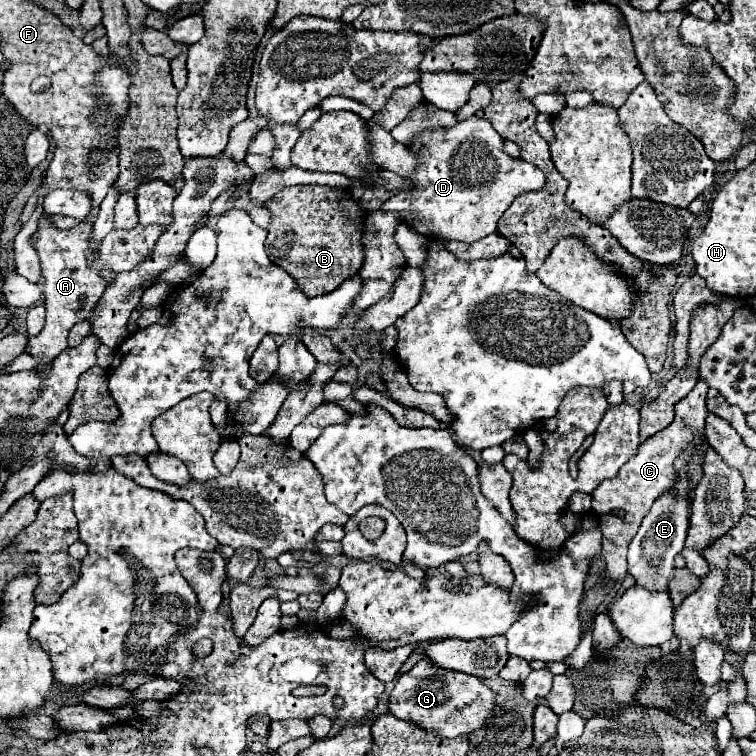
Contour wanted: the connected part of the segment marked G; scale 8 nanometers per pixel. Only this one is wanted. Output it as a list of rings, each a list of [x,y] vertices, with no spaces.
[[[421,660],[407,674],[399,676],[389,696],[389,712],[393,716],[415,722],[417,726],[437,732],[445,738],[457,738],[475,732],[491,716],[493,706],[495,696],[479,678],[437,668],[427,660]]]

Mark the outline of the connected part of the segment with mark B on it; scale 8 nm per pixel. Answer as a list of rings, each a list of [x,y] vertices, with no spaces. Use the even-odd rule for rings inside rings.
[[[317,184],[289,186],[267,202],[267,210],[273,220],[265,242],[265,252],[273,264],[281,266],[295,278],[305,296],[313,298],[329,294],[361,268],[365,210],[353,200],[349,190],[331,190],[331,186]]]

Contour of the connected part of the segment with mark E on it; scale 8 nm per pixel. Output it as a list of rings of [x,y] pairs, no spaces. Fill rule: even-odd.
[[[677,456],[677,486],[669,490],[669,494],[661,494],[657,502],[651,506],[649,514],[643,518],[639,532],[629,544],[629,574],[635,578],[637,584],[659,592],[667,590],[669,578],[673,574],[673,558],[683,550],[687,528],[689,528],[689,462],[685,456]]]

